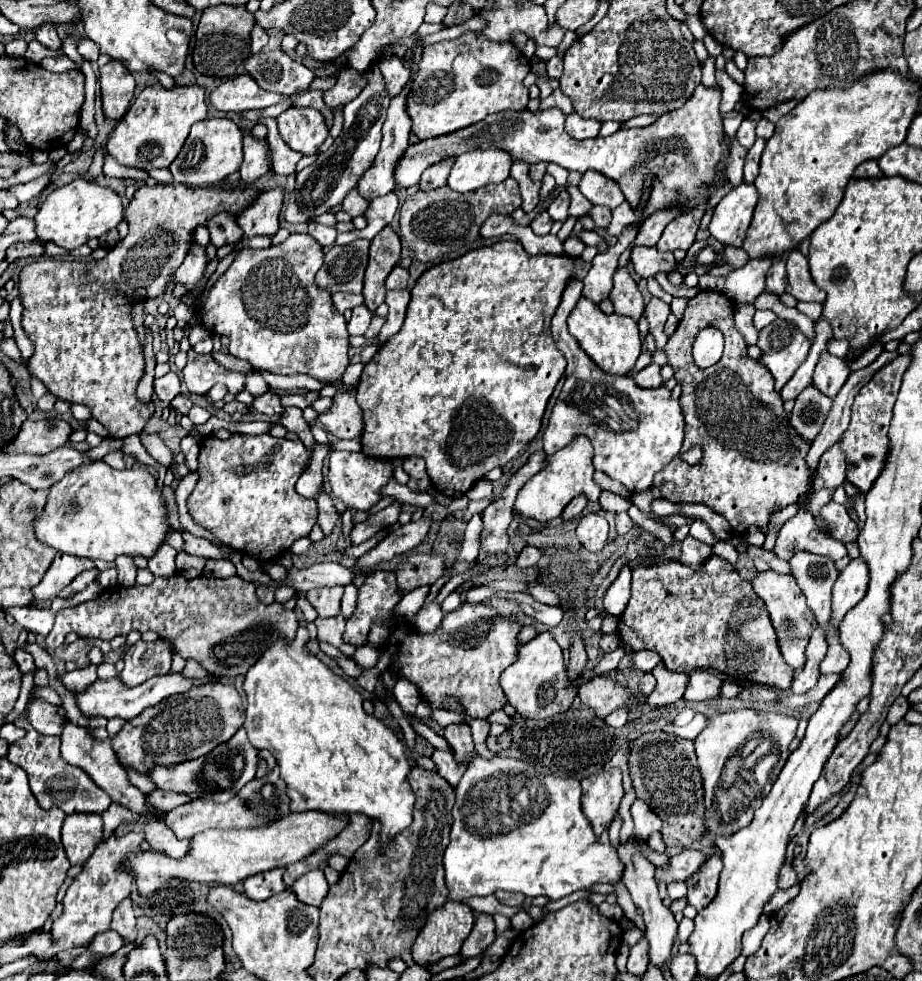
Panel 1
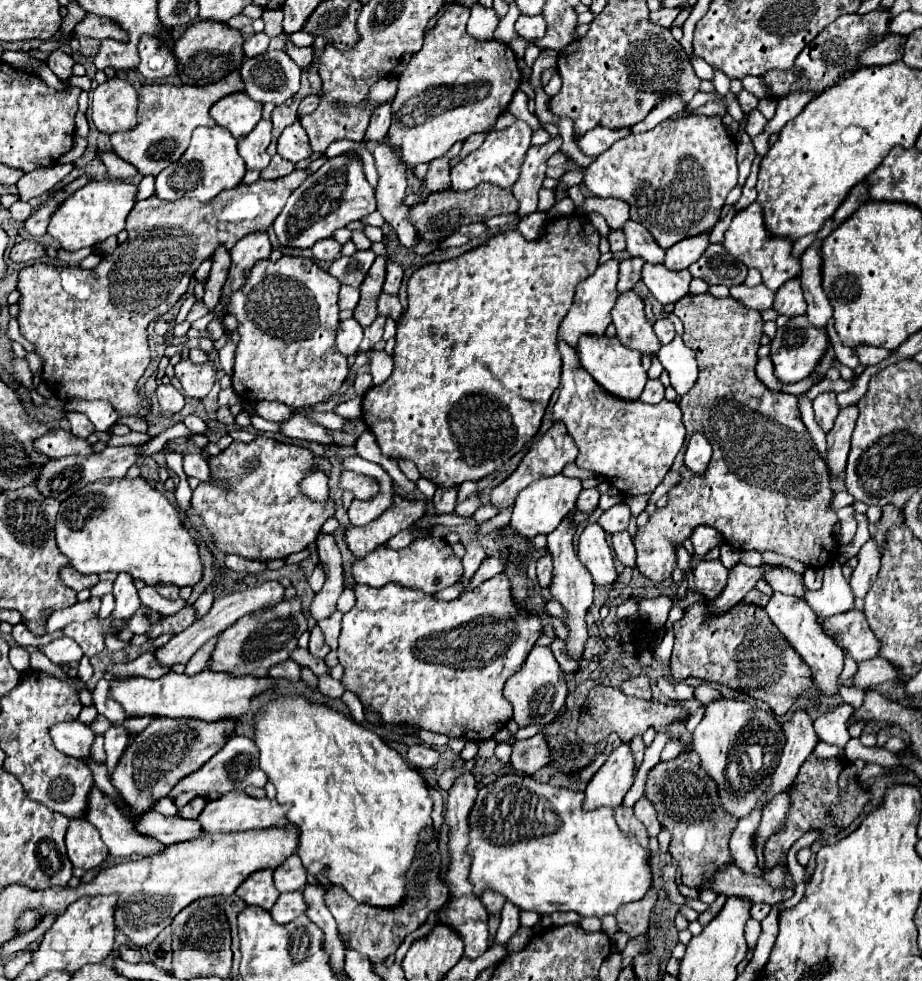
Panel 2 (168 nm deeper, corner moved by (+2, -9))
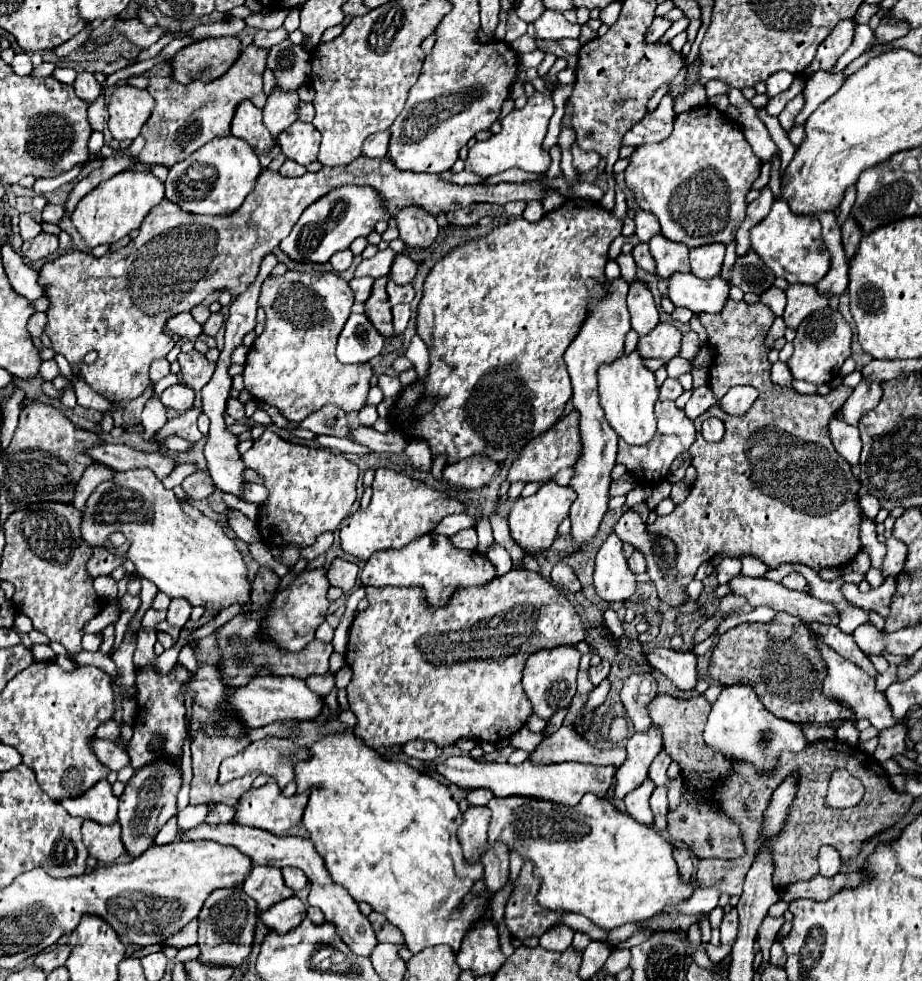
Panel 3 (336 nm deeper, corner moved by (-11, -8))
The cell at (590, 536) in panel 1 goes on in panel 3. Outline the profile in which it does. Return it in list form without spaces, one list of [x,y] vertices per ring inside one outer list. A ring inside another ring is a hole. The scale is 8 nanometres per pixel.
[[[609,535],[595,559],[593,587],[595,593],[609,603],[627,601],[635,593],[635,575],[627,567],[621,545],[617,535]]]

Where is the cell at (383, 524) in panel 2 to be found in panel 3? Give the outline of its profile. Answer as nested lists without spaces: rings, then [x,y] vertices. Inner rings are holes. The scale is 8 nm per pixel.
[[[377,469],[369,507],[351,513],[349,519],[341,525],[341,549],[361,561],[367,561],[375,551],[401,549],[405,543],[433,531],[443,517],[461,511],[465,511],[465,503],[449,497],[447,493],[431,489],[405,473]]]

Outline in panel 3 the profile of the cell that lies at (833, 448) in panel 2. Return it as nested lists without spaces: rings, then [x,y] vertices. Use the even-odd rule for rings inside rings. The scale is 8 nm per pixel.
[[[863,379],[851,393],[851,397],[845,401],[841,415],[847,423],[857,425],[857,421],[861,419],[863,413],[867,413],[869,409],[877,407],[879,401],[883,397],[883,389],[881,389],[881,381],[867,381]]]

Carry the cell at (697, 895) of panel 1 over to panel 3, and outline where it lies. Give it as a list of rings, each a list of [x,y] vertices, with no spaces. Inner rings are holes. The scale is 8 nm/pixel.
[[[731,909],[721,923],[721,943],[733,943],[735,935],[737,935],[737,927],[739,927],[739,917],[737,917],[737,909]]]

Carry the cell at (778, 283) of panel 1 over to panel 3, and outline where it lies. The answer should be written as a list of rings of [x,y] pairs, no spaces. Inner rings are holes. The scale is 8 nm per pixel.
[[[775,201],[771,213],[751,231],[753,251],[765,259],[777,277],[793,283],[815,285],[829,271],[829,251],[825,251],[821,239],[821,223],[813,215],[797,215],[789,209],[787,201]]]

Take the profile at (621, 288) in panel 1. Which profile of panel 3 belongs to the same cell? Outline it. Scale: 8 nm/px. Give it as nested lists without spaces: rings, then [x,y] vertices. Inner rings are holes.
[[[659,323],[647,337],[639,339],[637,351],[643,359],[661,359],[667,365],[681,351],[681,331],[671,323]]]

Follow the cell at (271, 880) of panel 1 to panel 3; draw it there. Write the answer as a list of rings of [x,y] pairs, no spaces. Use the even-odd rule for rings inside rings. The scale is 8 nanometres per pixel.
[[[253,867],[243,881],[243,891],[257,901],[259,911],[267,911],[271,905],[293,895],[277,867]]]

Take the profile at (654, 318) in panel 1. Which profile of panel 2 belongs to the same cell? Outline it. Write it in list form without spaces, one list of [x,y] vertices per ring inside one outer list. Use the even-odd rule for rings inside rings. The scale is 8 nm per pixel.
[[[668,318],[656,320],[656,322],[654,322],[654,332],[656,332],[656,336],[658,336],[658,340],[660,340],[662,344],[668,344],[668,342],[676,336],[674,326],[672,326],[672,322],[670,322]]]

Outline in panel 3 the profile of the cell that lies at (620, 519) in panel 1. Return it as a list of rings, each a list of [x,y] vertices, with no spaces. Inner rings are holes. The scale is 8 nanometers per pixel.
[[[635,551],[631,557],[629,557],[629,561],[627,561],[627,565],[629,565],[629,569],[631,569],[631,573],[645,573],[647,571],[647,567],[645,567],[645,559],[643,559],[643,555],[639,555],[639,551]]]

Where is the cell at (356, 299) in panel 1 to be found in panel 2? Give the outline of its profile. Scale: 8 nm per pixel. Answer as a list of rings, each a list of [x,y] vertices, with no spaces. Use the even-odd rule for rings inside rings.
[[[342,286],[342,288],[340,288],[340,296],[338,296],[338,306],[340,306],[340,310],[354,310],[356,304],[358,304],[358,298],[360,298],[360,292],[358,292],[356,288]]]

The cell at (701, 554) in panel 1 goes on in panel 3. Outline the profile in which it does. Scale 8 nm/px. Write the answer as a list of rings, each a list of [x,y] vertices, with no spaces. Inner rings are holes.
[[[735,577],[729,581],[735,589],[735,595],[743,595],[751,607],[769,605],[775,611],[785,611],[801,617],[805,623],[839,623],[839,609],[835,603],[827,603],[811,597],[805,591],[791,591],[781,583],[769,579],[751,579],[751,577]]]

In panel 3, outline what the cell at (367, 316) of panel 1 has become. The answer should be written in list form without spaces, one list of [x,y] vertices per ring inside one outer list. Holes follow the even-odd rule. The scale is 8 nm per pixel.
[[[351,313],[339,335],[337,359],[341,363],[367,363],[381,353],[383,345],[383,337],[367,319],[367,315]]]

